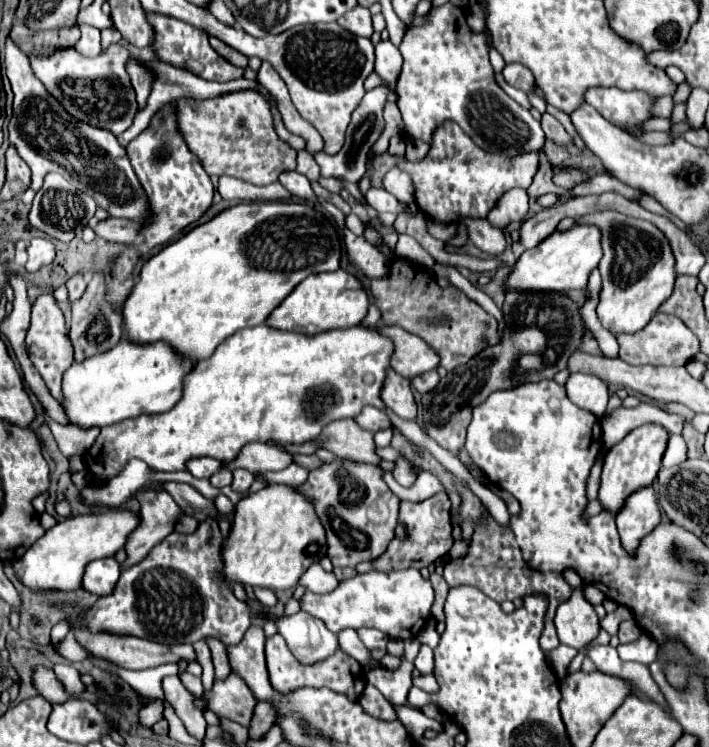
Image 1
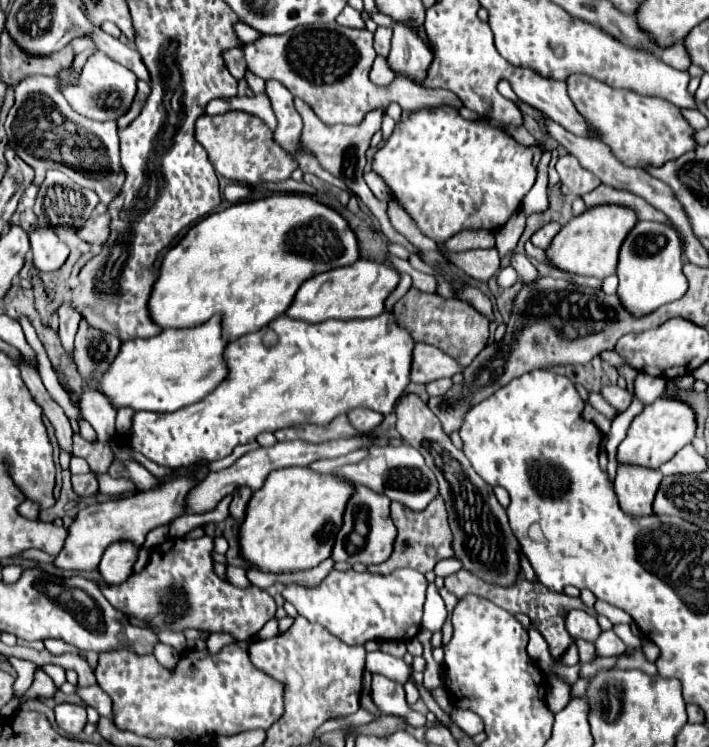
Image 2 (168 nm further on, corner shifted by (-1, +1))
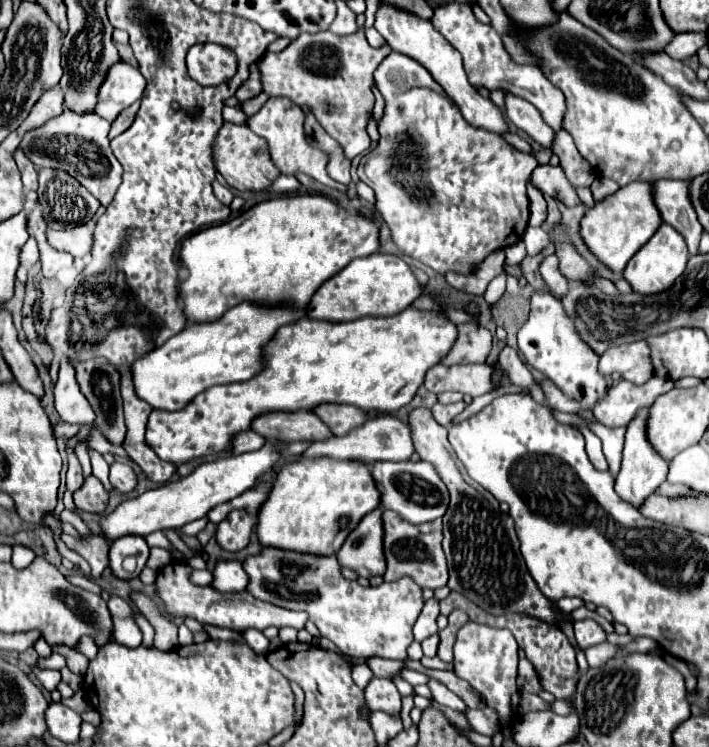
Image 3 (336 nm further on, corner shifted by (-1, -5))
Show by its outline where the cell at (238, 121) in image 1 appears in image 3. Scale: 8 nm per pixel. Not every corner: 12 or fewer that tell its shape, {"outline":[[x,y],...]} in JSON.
{"outline":[[225,123],[217,171],[237,191],[263,191],[281,175],[265,139]]}

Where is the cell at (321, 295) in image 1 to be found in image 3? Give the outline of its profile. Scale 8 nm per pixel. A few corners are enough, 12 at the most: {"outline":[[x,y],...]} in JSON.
{"outline":[[389,253],[353,259],[313,295],[325,321],[389,317],[423,289]]}

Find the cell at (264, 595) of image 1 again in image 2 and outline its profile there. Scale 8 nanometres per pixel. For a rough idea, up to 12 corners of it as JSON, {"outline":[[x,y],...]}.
{"outline":[[229,565],[229,583],[249,587],[251,581],[245,575],[243,565]]}

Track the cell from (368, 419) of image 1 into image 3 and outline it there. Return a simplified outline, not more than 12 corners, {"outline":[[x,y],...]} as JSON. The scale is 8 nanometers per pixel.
{"outline":[[321,403],[315,415],[335,437],[363,425],[369,415],[353,405]]}

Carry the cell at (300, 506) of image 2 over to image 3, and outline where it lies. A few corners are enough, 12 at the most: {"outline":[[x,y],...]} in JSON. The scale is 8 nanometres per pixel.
{"outline":[[301,457],[275,475],[261,545],[329,555],[381,505],[371,465]]}

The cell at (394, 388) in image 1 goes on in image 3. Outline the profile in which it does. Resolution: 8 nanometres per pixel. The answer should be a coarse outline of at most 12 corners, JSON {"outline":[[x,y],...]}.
{"outline":[[429,409],[409,417],[419,457],[451,493],[447,585],[491,615],[559,625],[511,515],[469,487]]}

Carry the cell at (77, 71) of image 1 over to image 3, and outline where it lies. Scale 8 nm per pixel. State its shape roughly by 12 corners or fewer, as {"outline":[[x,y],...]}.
{"outline":[[115,63],[99,89],[95,113],[115,121],[141,99],[137,67]]}

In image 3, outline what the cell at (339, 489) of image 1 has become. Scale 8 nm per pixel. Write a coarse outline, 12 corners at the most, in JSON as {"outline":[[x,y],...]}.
{"outline":[[381,507],[367,513],[337,551],[367,579],[385,573]]}

